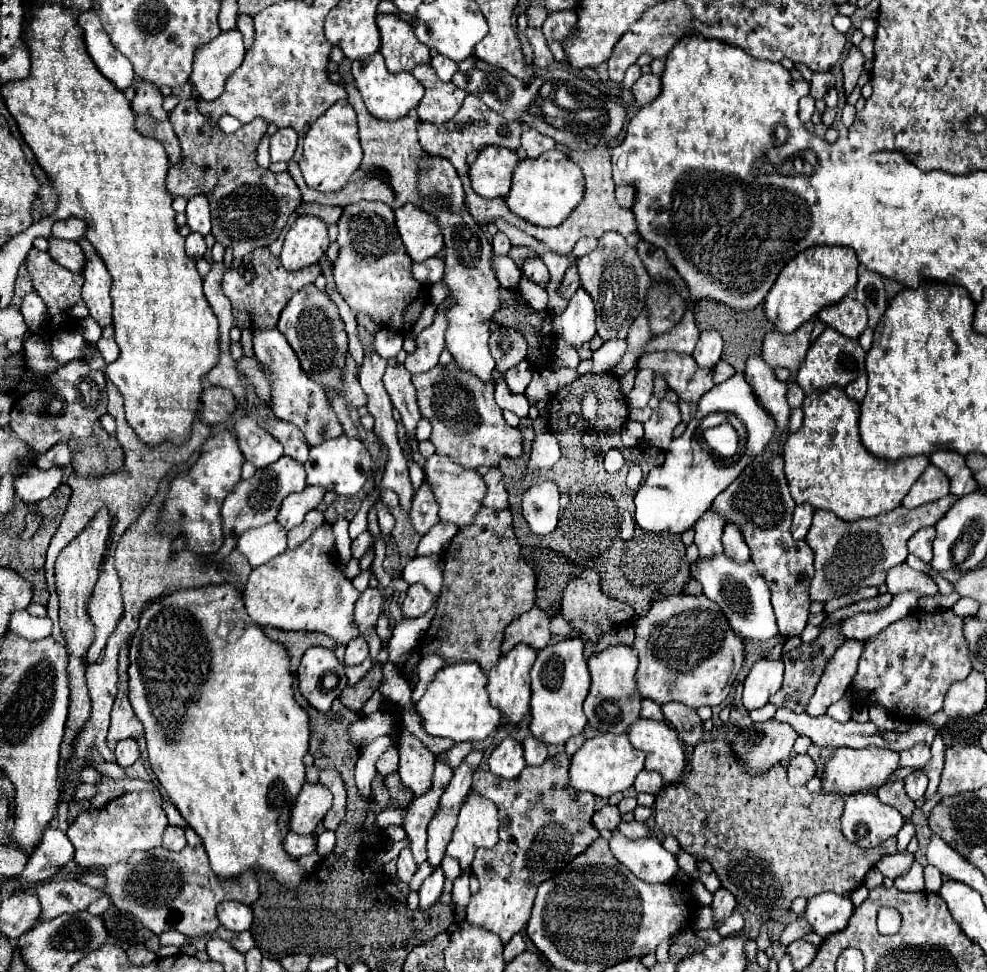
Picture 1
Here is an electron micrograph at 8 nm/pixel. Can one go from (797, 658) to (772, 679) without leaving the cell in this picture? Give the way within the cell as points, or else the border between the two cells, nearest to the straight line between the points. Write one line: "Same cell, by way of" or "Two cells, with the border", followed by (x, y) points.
Two cells, with the border (769, 702), (770, 697), (772, 697), (772, 695), (775, 695), (781, 689), (783, 683), (785, 665), (781, 660)

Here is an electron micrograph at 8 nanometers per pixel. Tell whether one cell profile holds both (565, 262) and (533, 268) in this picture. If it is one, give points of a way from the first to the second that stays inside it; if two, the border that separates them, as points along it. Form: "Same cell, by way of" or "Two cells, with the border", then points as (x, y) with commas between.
Two cells, with the border (539, 258), (542, 258), (542, 261), (546, 264), (549, 274), (551, 275), (550, 282), (547, 284), (546, 288)

